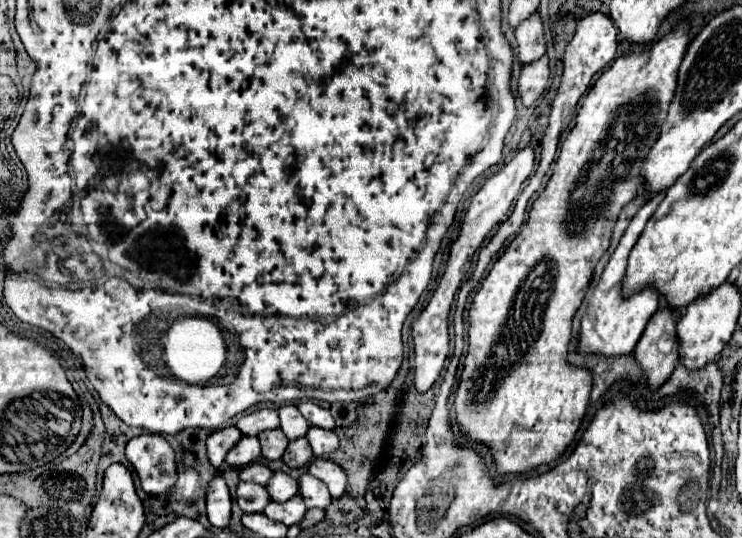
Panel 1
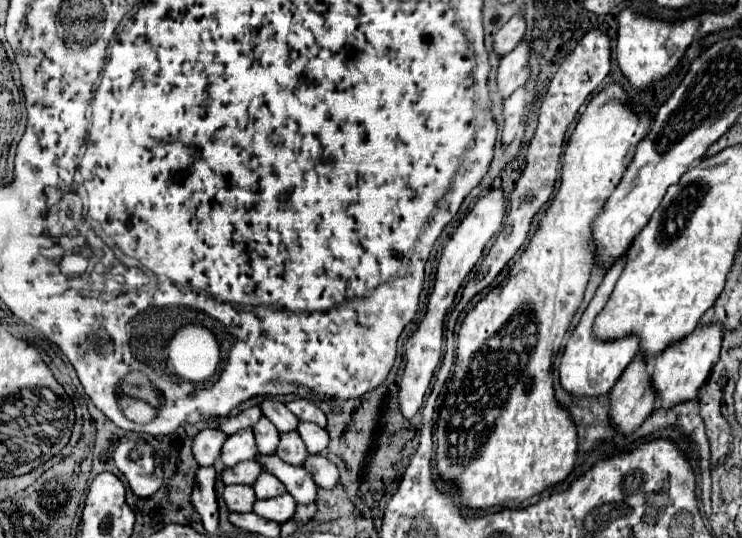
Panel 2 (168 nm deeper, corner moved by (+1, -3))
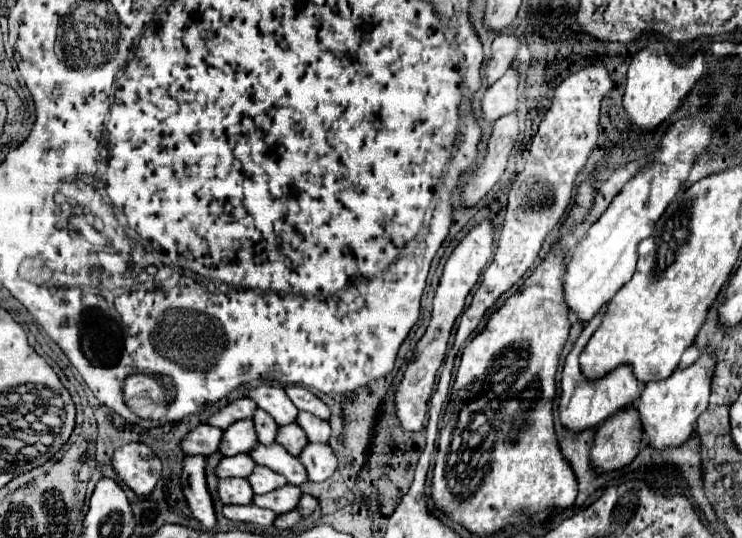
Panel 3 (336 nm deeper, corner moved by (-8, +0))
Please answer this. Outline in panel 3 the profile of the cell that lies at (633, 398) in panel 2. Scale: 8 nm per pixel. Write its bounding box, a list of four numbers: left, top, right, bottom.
[591,407,647,473]

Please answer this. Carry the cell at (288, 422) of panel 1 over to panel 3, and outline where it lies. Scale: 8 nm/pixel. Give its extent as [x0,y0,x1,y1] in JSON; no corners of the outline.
[247,383,299,425]

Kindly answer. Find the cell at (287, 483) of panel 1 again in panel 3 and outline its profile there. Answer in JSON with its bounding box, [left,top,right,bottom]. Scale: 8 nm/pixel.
[249,465,287,493]

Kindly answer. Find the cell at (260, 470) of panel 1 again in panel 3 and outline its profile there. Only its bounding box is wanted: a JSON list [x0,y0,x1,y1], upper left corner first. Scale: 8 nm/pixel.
[217,453,255,479]

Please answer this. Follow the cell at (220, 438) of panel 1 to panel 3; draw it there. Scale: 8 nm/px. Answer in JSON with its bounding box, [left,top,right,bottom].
[183,425,223,455]

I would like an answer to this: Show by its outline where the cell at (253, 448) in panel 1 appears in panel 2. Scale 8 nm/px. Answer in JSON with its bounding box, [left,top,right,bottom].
[220,430,258,466]

